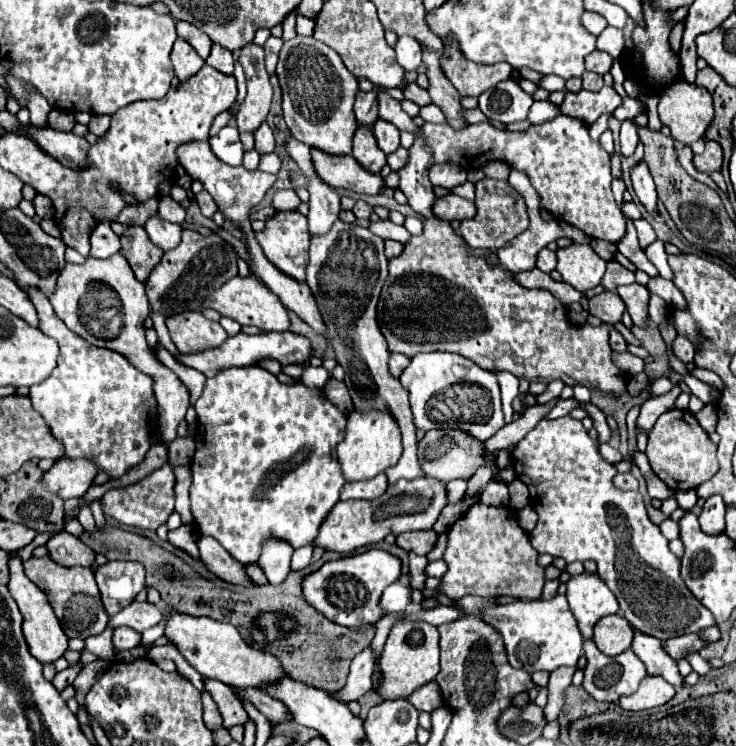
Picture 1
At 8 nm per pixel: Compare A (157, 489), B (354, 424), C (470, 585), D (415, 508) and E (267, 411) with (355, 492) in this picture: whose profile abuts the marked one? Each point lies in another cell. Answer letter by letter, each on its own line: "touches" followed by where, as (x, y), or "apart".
A: apart
B: touches (366, 478)
C: apart
D: touches (366, 499)
E: touches (341, 490)

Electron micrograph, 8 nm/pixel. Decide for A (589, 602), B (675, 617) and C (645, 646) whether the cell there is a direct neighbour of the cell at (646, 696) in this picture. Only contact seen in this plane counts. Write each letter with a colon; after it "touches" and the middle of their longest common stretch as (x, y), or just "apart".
A: apart
B: apart
C: touches (664, 679)

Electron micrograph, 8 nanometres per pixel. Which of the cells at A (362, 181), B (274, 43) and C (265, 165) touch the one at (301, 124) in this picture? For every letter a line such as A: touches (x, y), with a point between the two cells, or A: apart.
A: touches (330, 154)
B: touches (278, 57)
C: apart

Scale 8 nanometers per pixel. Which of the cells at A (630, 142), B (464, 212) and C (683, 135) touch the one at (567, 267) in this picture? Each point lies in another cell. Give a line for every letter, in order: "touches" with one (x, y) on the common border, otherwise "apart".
A: apart
B: apart
C: apart

